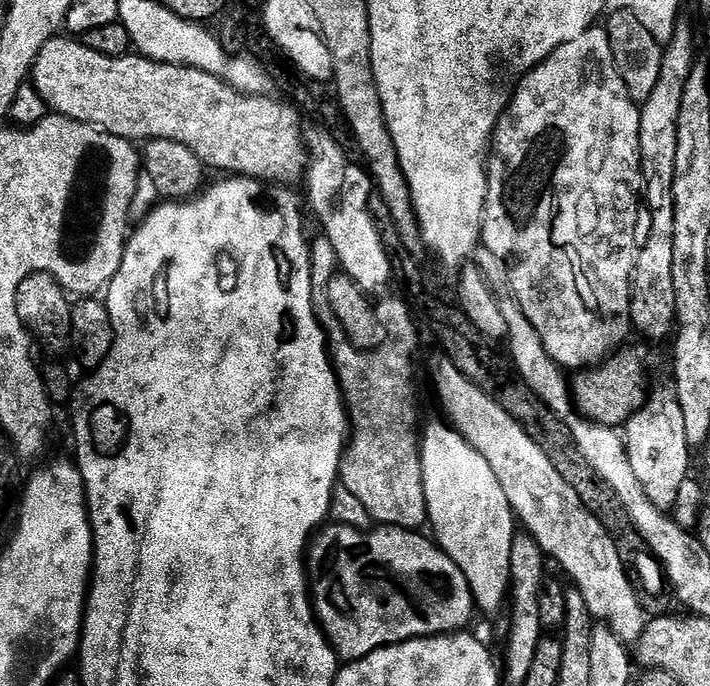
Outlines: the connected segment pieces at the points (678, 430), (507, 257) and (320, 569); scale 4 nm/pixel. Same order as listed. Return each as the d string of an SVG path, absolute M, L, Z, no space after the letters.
M671 383L661 388L653 387L642 407L623 425L622 435L624 443L628 445L630 467L634 469L642 490L646 492L646 498L650 498L650 502L659 508L675 509L678 490L682 482L690 478L688 463L694 456L693 449L688 446L682 402L678 402L675 387Z
M593 26L588 28L586 34L578 34L578 38L574 38L574 42L566 42L562 46L558 46L558 50L551 52L537 68L533 68L516 85L516 92L512 95L512 101L508 103L508 109L500 115L500 120L496 123L494 131L492 131L492 143L486 163L488 166L488 193L486 194L486 202L484 203L482 244L483 247L488 247L502 263L508 264L508 276L512 279L510 292L522 306L522 314L526 314L526 318L530 318L530 326L534 326L534 330L538 332L538 338L542 338L542 342L546 346L548 353L552 355L553 360L565 369L584 370L589 366L595 366L607 360L617 350L625 347L624 339L630 334L633 335L634 332L632 326L632 273L636 270L636 254L638 251L638 240L636 244L636 223L640 220L640 212L642 216L642 192L640 189L642 177L640 175L640 108L630 98L630 94L626 90L626 82L622 82L622 74L618 74L618 66L614 62L614 50L610 46L608 33L603 27Z
M335 522L321 527L315 533L314 539L306 552L306 571L312 606L316 619L320 622L320 628L324 632L324 637L330 641L333 650L341 661L361 660L369 656L374 650L384 648L388 644L405 644L408 640L421 640L423 636L449 636L452 632L462 632L469 627L468 623L472 620L472 612L475 613L477 611L477 606L475 600L472 599L470 586L466 582L466 574L462 574L460 567L442 551L435 539L429 538L427 535L424 537L424 534L423 531L410 528L386 528L383 526L360 531L351 528L349 524L338 524Z

